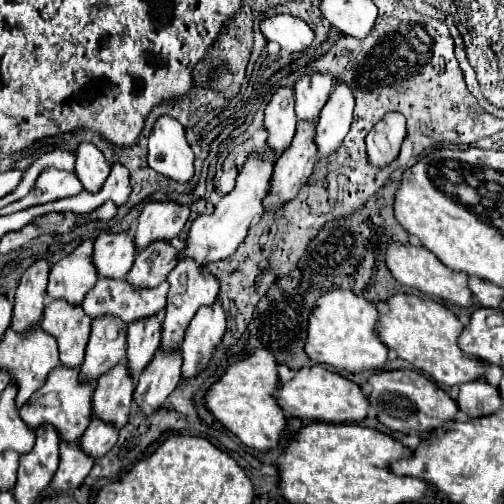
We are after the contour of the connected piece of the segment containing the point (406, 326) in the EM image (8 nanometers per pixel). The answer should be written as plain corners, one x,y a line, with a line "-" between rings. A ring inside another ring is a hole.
396,294
386,302
390,306
390,312
380,314
376,332
380,340
402,360
410,362
416,370
428,374
434,382
442,386
458,386
484,378
486,364
482,360
476,360
474,356
464,356
464,352
460,352
458,338
464,330
464,324
450,308
436,300
420,298
416,294

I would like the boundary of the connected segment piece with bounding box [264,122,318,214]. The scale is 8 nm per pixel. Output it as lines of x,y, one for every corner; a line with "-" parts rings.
298,122
292,144
274,164
270,190
268,196
264,198
264,212
276,214
280,206
296,198
298,190
308,182
316,162
318,152
314,144
314,124

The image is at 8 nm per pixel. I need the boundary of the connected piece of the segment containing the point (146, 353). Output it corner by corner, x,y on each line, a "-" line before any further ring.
156,316
138,320
136,324
128,326
128,346
126,346
126,358
128,358
128,370
132,378
138,378
144,368
152,362
156,350
160,350
160,322

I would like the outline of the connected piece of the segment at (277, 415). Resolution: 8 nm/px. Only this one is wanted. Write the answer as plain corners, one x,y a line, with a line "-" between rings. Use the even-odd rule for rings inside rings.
256,350
248,358
228,366
224,376
210,388
206,406
230,432
242,440
242,444
254,450
272,450
288,434
288,420
274,398
278,390
278,362
268,350

